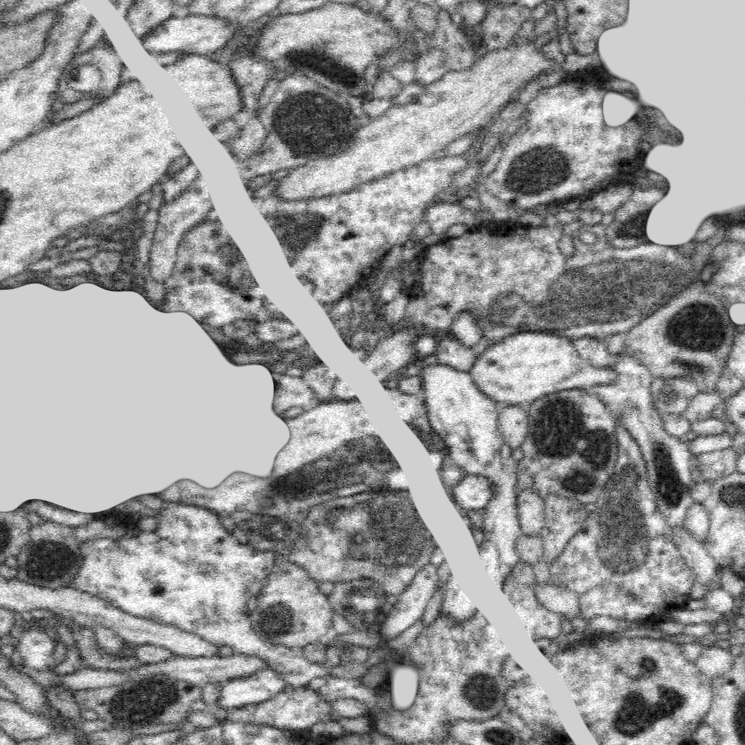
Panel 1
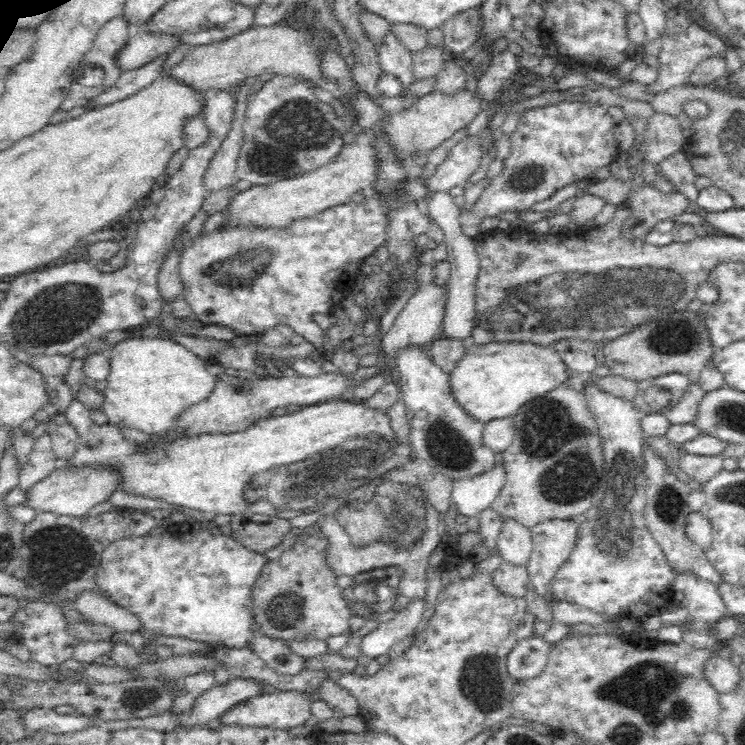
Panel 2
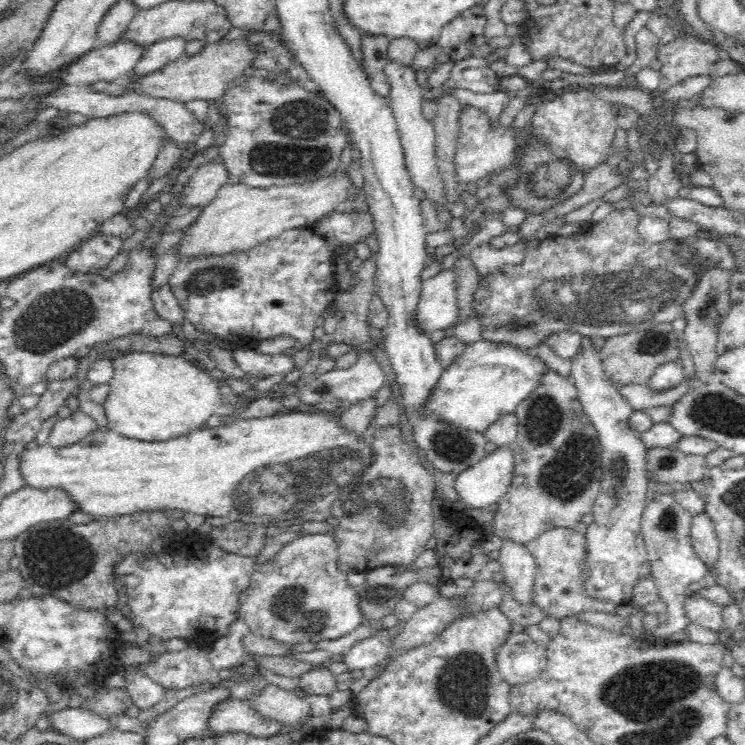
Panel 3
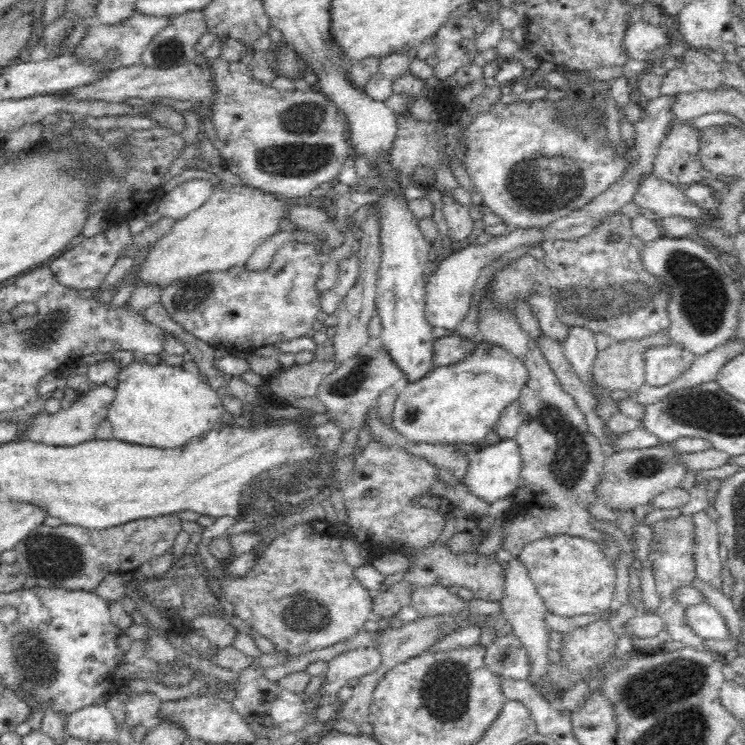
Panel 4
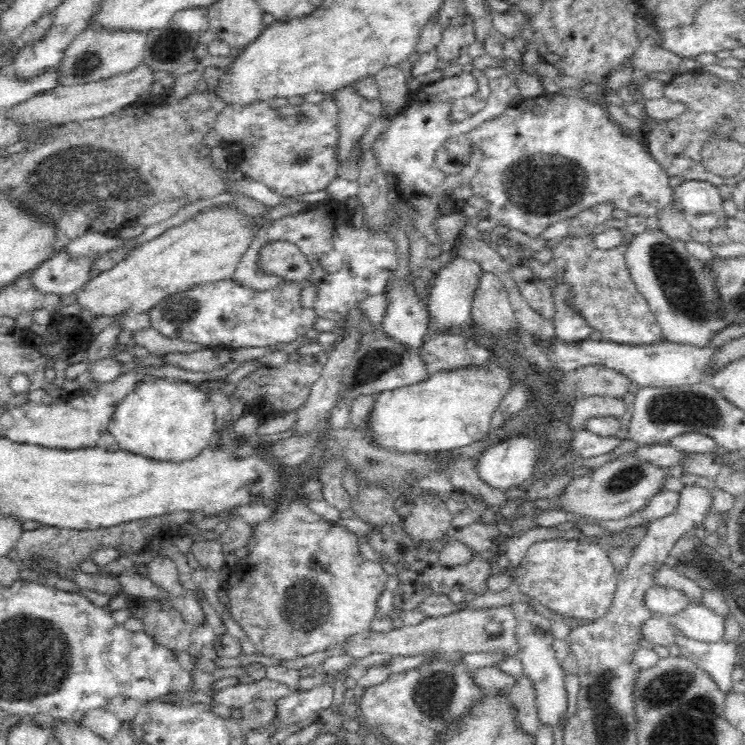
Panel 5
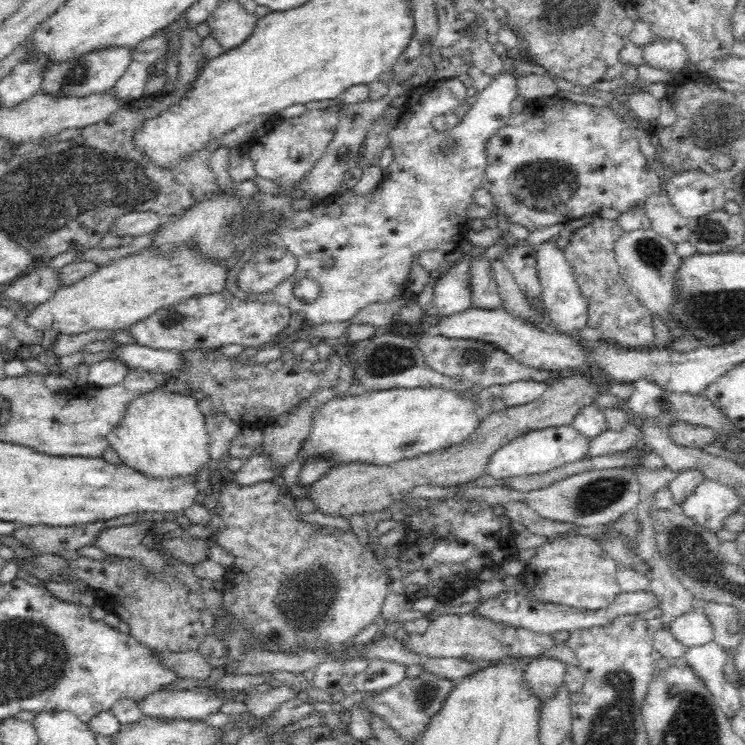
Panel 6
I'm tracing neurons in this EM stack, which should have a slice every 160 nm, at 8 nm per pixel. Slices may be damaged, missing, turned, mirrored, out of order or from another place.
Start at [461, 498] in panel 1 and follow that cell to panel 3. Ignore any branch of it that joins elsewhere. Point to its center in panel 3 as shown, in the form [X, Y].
[483, 485]

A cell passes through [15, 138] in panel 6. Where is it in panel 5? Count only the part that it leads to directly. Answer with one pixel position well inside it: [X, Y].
[96, 100]

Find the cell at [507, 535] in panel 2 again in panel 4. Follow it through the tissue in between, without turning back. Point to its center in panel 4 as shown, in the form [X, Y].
[522, 606]

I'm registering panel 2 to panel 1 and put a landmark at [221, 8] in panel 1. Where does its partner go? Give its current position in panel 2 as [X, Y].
[208, 16]

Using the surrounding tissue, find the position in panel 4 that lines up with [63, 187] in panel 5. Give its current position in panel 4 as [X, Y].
[63, 187]

